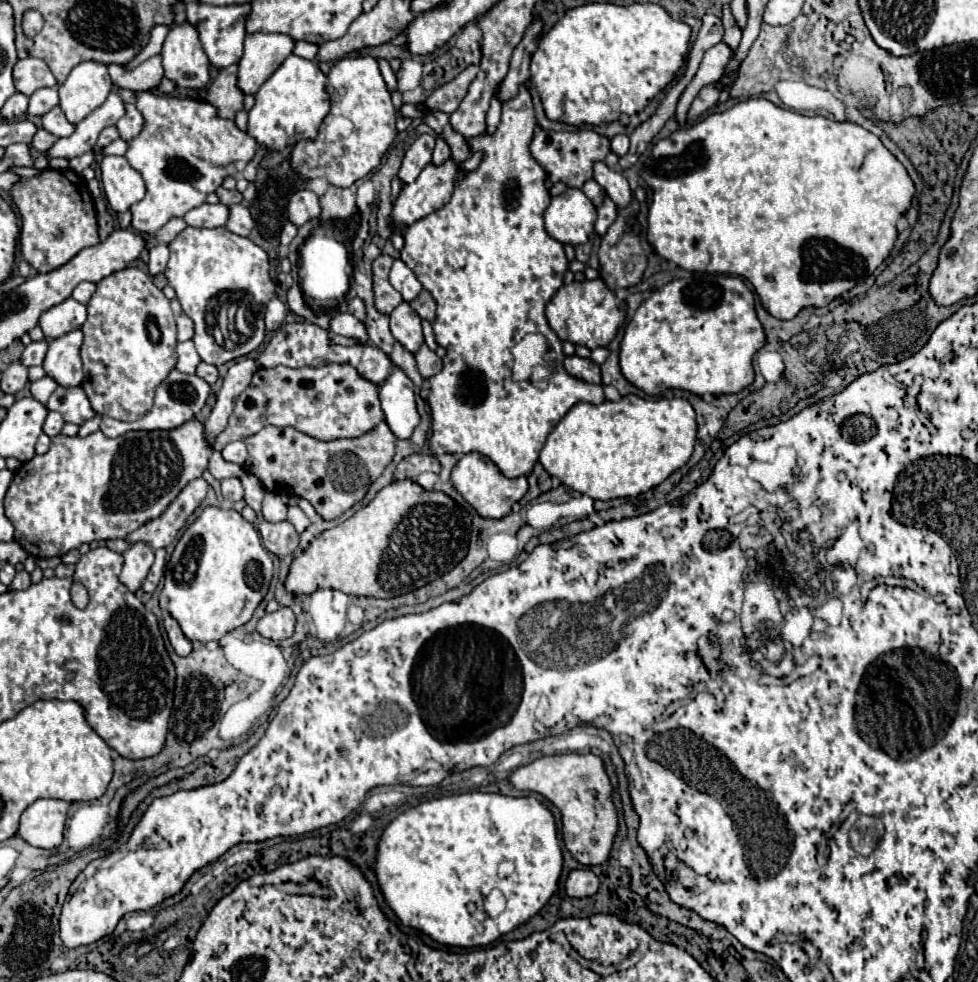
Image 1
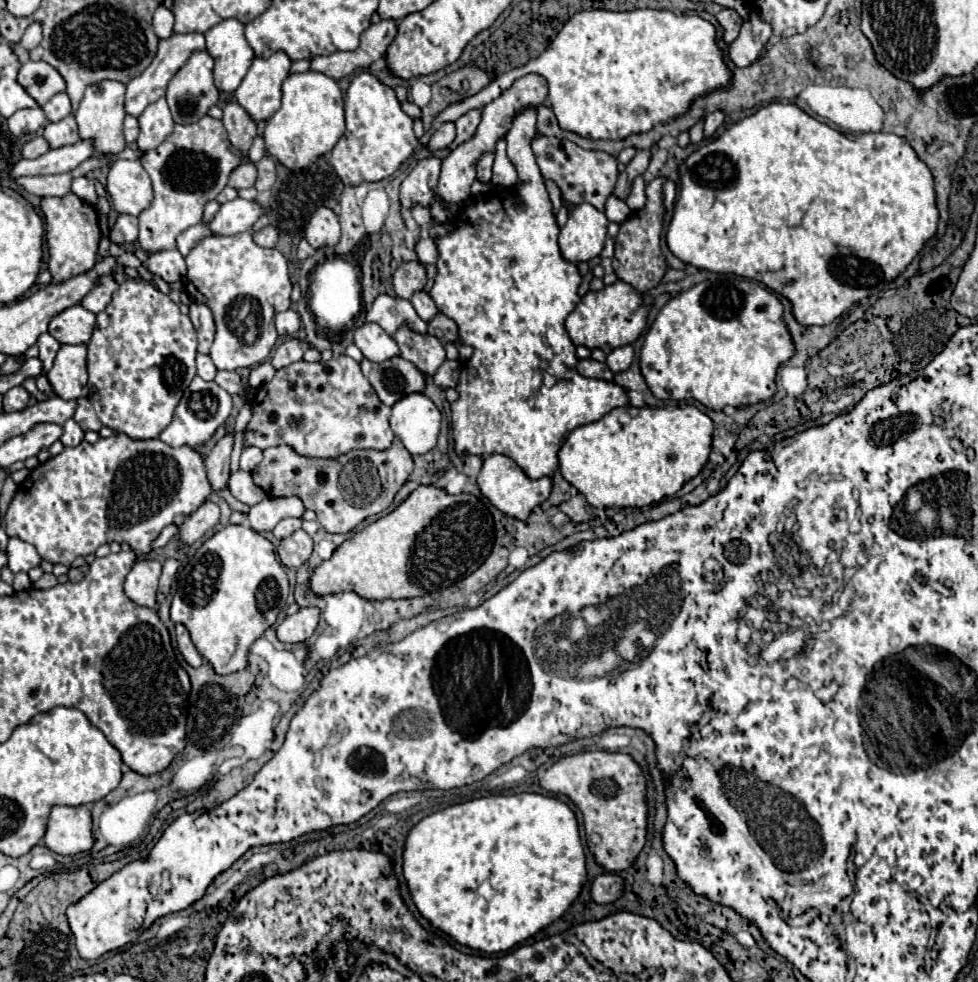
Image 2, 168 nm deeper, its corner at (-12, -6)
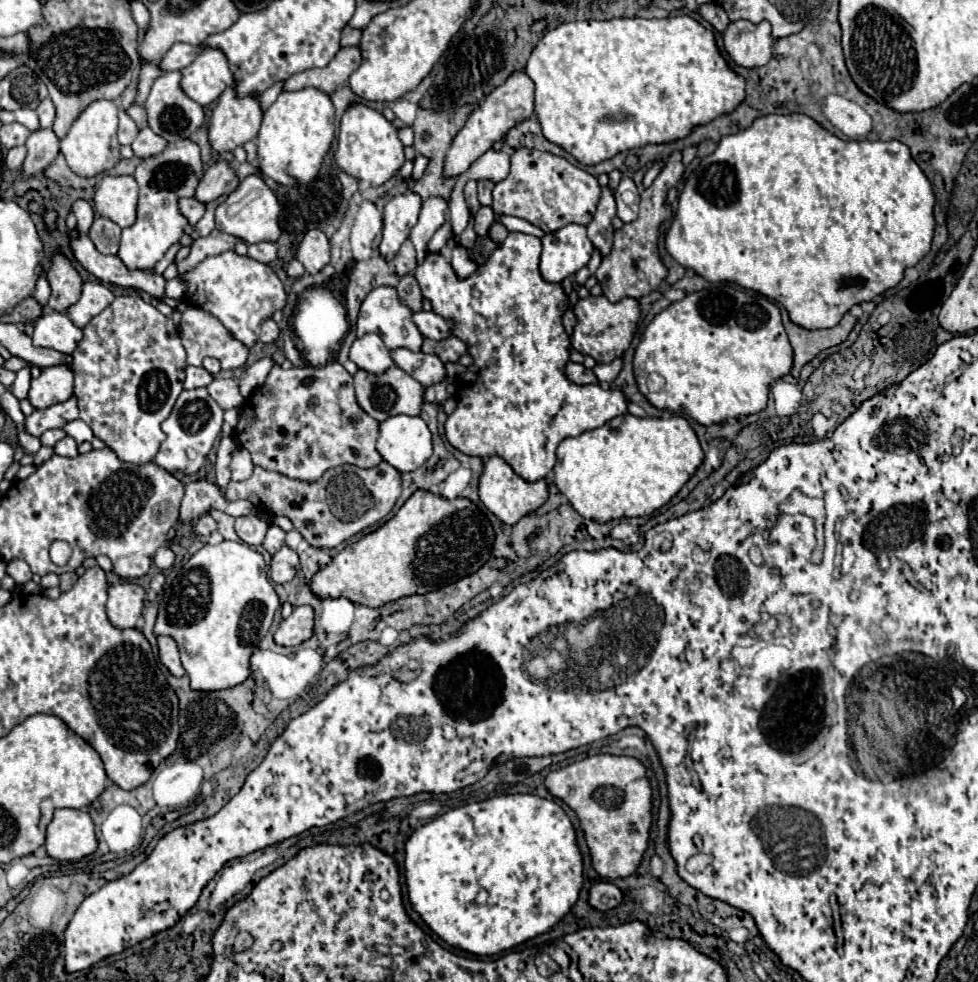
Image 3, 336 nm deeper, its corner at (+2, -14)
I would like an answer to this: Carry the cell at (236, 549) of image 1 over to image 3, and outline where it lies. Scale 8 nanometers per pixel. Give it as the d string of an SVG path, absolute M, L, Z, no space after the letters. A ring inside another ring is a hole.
M223 540L217 546L203 546L181 568L171 588L165 588L159 600L159 616L155 624L157 636L171 636L181 652L181 664L191 680L191 690L225 690L245 682L251 676L249 658L259 648L259 642L269 632L273 616L281 606L277 592L267 578L263 556L245 542Z

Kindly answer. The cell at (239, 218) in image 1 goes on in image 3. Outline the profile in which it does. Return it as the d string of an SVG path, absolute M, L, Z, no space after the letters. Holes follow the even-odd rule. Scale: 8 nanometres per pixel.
M261 242L261 244L249 244L249 258L257 260L257 262L263 262L263 264L269 264L277 258L277 246L275 244L269 244L269 242Z

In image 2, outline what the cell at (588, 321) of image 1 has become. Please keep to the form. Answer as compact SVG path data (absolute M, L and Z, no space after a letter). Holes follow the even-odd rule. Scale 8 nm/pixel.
M619 280L611 286L605 286L599 292L587 292L585 300L581 300L575 306L575 310L567 316L565 328L575 346L583 344L589 350L593 350L595 346L601 348L605 354L609 354L619 346L633 344L643 332L645 320L647 320L647 308L643 308L639 294L629 284L623 284Z

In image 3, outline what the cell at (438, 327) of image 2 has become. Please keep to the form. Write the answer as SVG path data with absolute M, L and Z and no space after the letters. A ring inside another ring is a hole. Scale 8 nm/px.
M449 336L449 338L445 338L445 340L435 344L435 354L443 362L457 362L461 356L467 354L467 346L457 336Z

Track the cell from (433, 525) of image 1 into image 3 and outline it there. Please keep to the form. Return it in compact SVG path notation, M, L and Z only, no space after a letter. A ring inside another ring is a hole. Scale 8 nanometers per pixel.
M417 490L399 510L375 532L363 536L359 542L345 546L325 568L321 568L311 582L319 598L347 598L355 604L379 608L391 600L411 594L427 594L453 584L465 576L475 574L489 558L495 542L495 532L489 518L467 498L447 500L429 490Z

